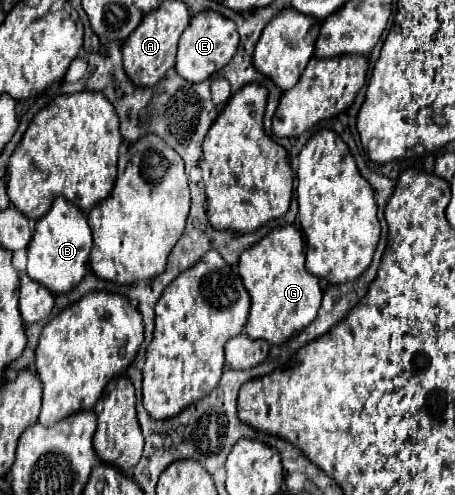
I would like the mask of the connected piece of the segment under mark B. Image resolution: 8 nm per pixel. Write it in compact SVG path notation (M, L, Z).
M56 197L52 209L44 217L40 217L40 221L36 221L32 241L26 247L28 257L26 273L30 279L38 281L52 293L66 293L72 287L76 287L84 277L90 249L92 249L92 231L88 227L84 213L76 205L72 205L72 201Z

